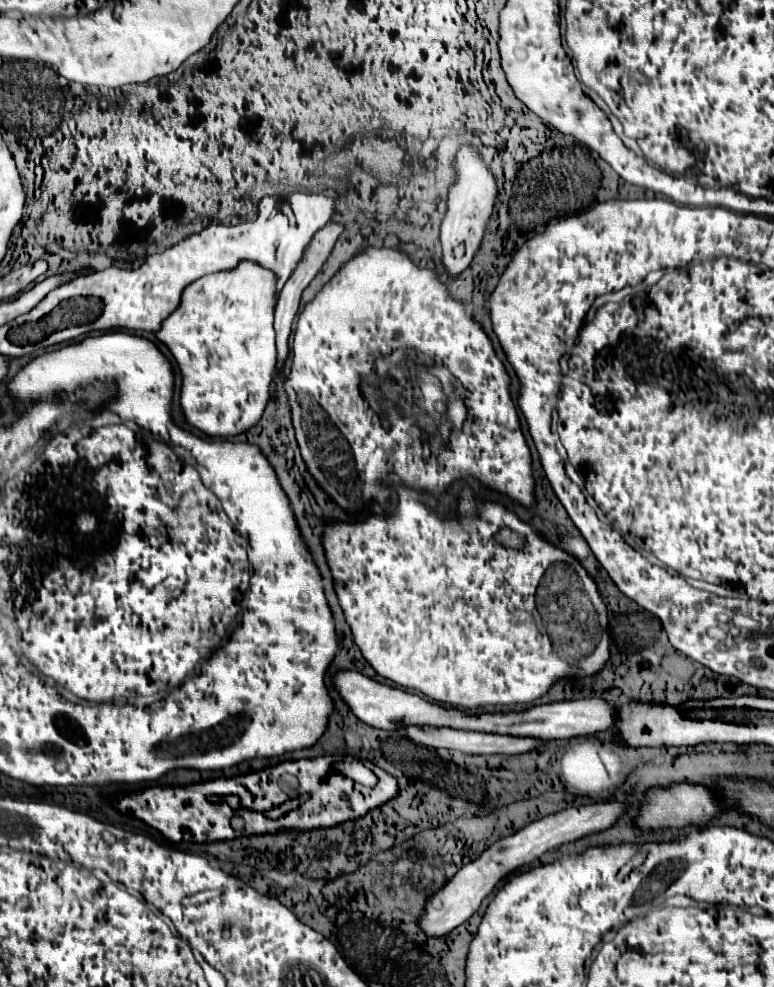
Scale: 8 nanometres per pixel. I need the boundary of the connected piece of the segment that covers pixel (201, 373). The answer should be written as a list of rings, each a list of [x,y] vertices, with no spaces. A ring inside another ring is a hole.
[[[239,262],[235,270],[215,272],[189,284],[183,292],[179,308],[155,332],[175,358],[181,372],[181,410],[185,422],[207,436],[239,436],[253,428],[269,402],[269,386],[275,366],[275,274],[255,262]]]

